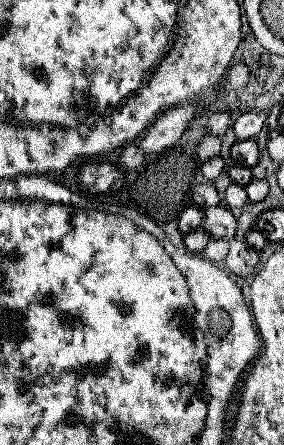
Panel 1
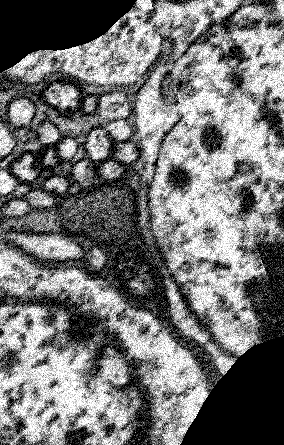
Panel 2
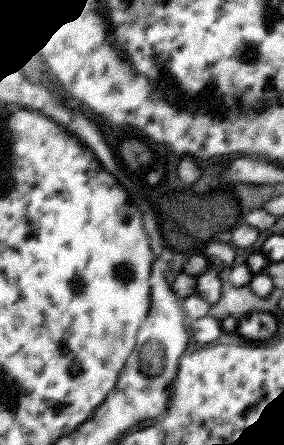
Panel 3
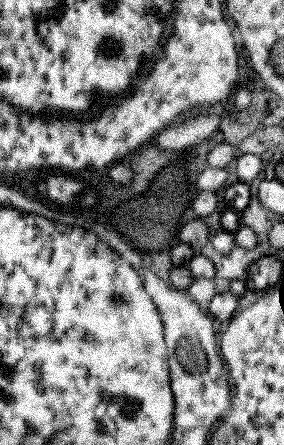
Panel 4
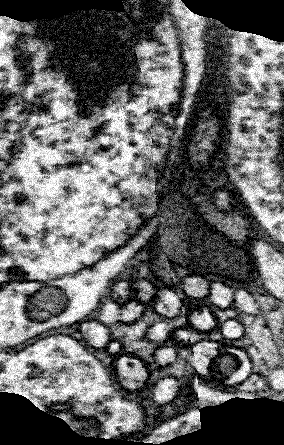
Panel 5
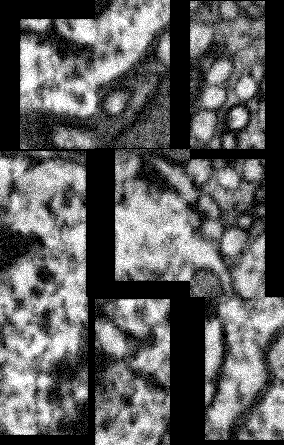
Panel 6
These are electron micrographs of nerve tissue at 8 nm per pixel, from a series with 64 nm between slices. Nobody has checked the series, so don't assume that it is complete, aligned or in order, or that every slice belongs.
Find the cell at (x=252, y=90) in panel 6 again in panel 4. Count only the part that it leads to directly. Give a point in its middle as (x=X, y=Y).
(x=249, y=166)

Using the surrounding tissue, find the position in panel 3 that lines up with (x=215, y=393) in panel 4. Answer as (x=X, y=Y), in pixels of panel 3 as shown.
(x=155, y=402)

